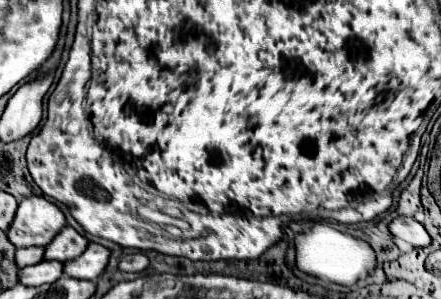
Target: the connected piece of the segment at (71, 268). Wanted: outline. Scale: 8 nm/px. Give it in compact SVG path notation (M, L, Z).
M92 242L84 250L84 254L76 256L74 260L64 262L62 270L64 270L64 274L68 274L68 276L72 276L76 280L90 280L90 282L94 282L100 276L100 272L104 270L108 258L110 258L108 248Z

